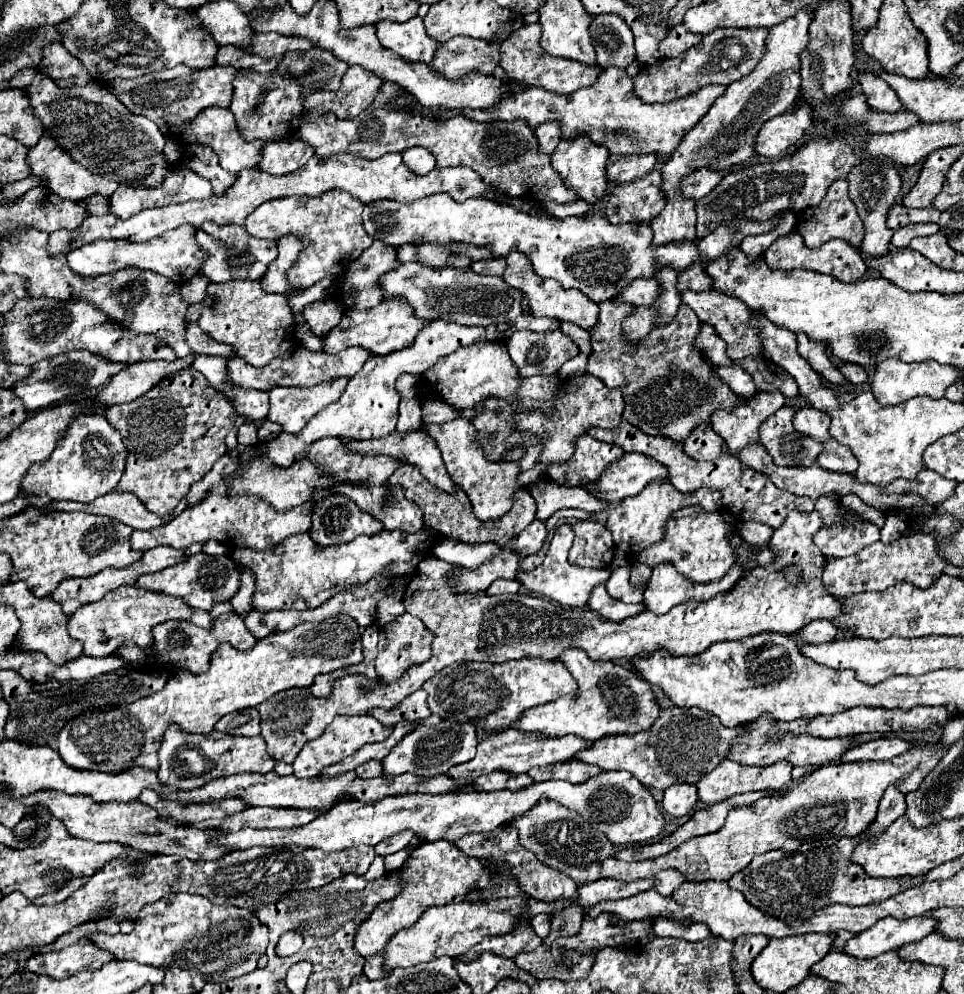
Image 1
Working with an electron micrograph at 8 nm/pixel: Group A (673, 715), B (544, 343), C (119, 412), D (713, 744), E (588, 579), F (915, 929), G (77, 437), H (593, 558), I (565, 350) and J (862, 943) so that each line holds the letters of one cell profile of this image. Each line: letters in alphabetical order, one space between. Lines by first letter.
A D
B I
C
E
F J
G
H

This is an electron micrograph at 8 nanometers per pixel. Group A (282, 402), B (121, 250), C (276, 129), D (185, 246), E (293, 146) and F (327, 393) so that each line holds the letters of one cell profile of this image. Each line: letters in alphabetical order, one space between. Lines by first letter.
A F
B D
C
E

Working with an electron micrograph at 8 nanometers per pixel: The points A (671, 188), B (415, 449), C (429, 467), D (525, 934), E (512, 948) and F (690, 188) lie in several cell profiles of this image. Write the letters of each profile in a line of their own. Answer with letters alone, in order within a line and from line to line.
A
B C
D E
F

